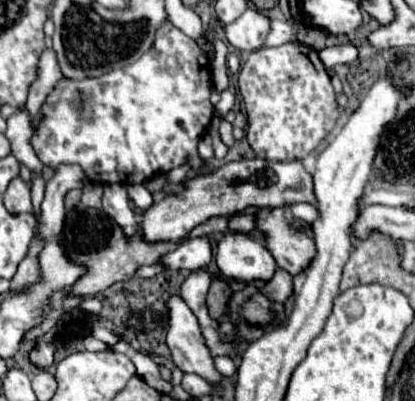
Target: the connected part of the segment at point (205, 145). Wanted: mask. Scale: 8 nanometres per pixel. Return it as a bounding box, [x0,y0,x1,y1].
[198,134,214,162]

